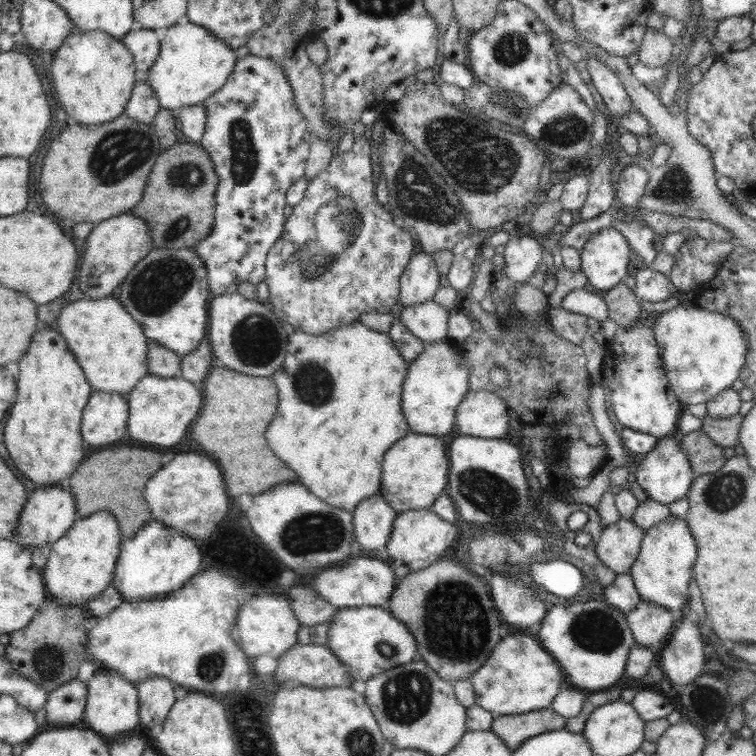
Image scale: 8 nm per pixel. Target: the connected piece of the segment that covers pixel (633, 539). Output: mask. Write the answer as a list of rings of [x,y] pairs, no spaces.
[[[620,518],[600,534],[596,556],[617,575],[630,572],[638,558],[645,532],[631,518]]]

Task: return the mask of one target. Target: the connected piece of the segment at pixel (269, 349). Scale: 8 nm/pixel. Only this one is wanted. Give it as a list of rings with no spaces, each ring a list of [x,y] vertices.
[[[241,294],[215,295],[208,307],[208,340],[215,359],[224,367],[253,377],[271,377],[283,366],[288,335],[281,320],[260,300],[251,301]]]

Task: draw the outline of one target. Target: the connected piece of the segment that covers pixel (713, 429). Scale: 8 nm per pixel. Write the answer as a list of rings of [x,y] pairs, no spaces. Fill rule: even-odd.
[[[739,413],[728,418],[706,416],[702,420],[701,432],[707,434],[718,446],[733,447],[739,444],[739,430],[743,417]]]

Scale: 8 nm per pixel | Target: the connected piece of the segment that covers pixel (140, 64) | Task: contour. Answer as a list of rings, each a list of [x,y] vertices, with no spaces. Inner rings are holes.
[[[138,28],[124,35],[122,41],[132,54],[133,65],[139,74],[152,68],[160,56],[160,31]]]

